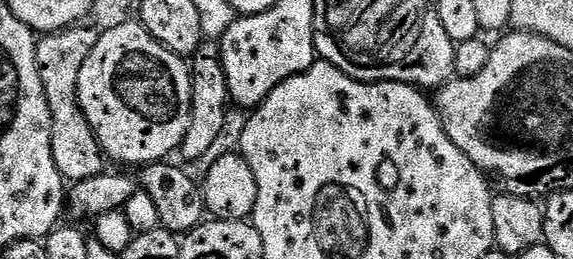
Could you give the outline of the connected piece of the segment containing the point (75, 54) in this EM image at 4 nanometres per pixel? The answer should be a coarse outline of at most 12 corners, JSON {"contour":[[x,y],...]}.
{"contour":[[77,24],[36,44],[50,152],[68,184],[106,170],[78,96],[99,29]]}

